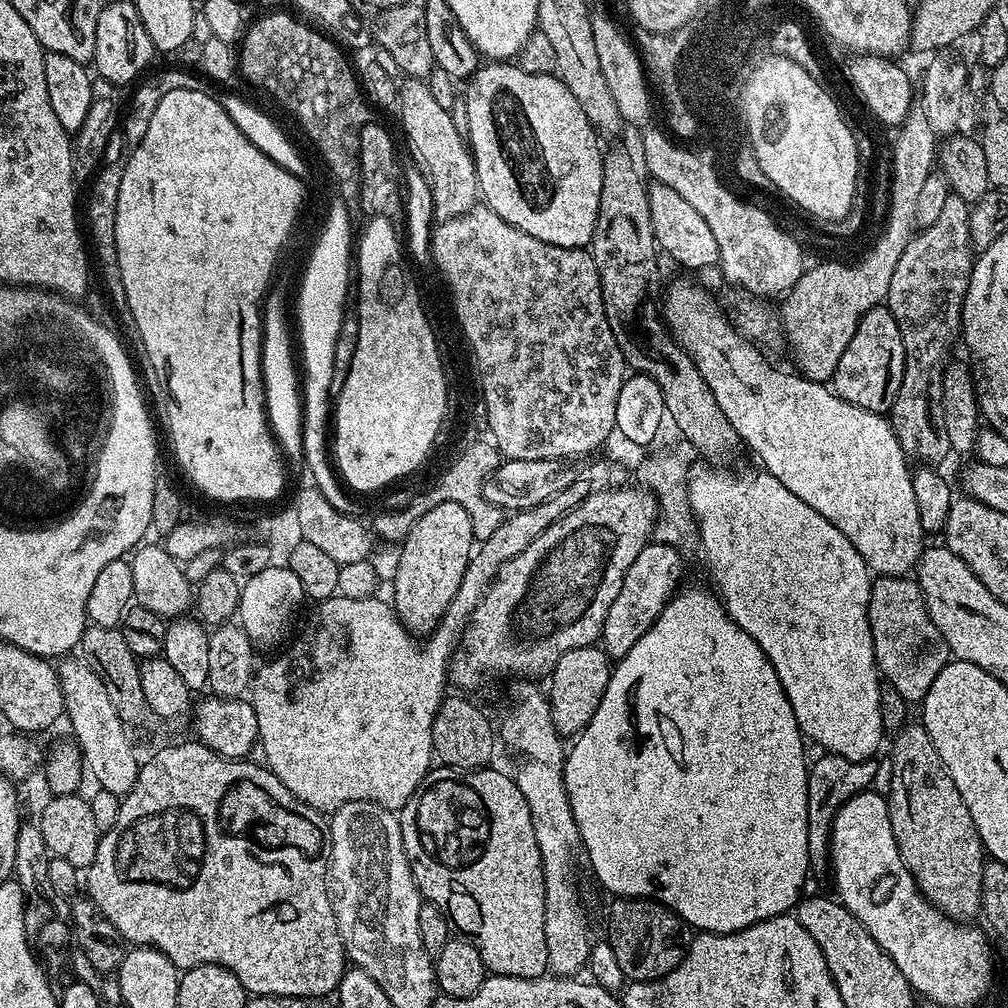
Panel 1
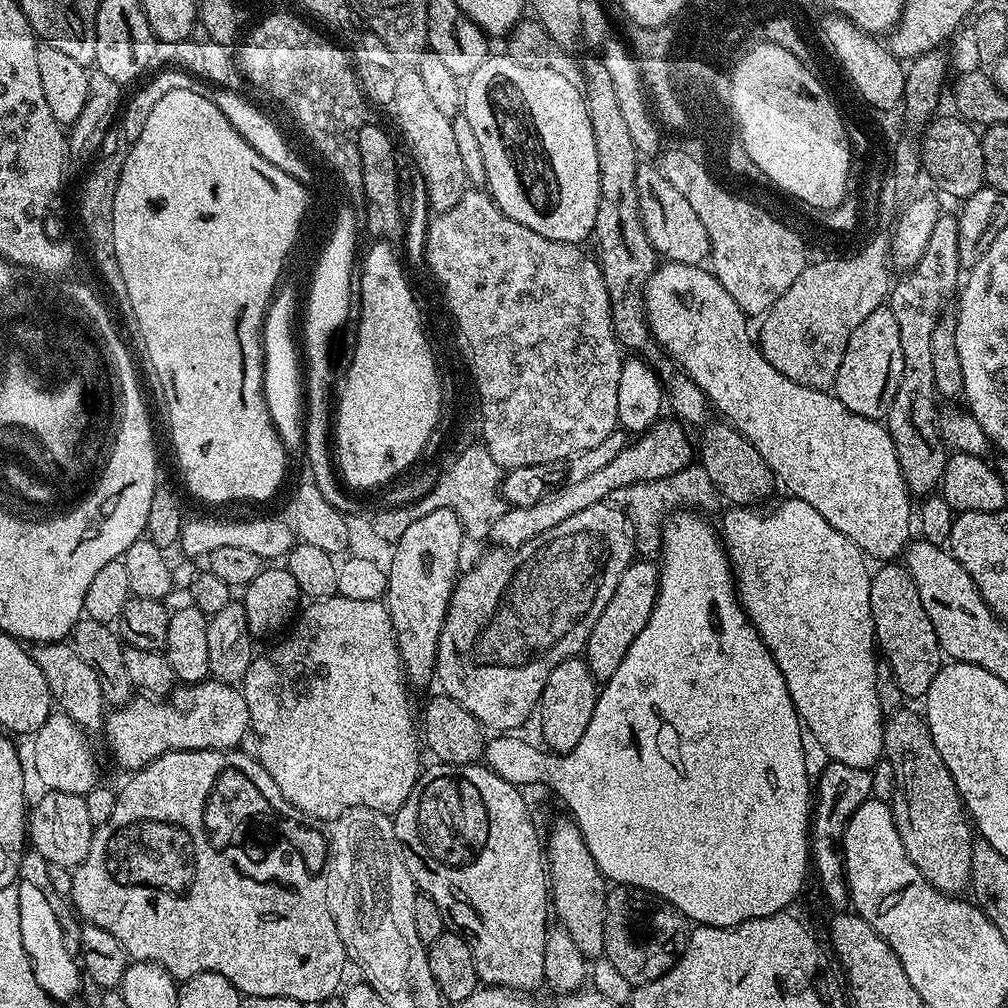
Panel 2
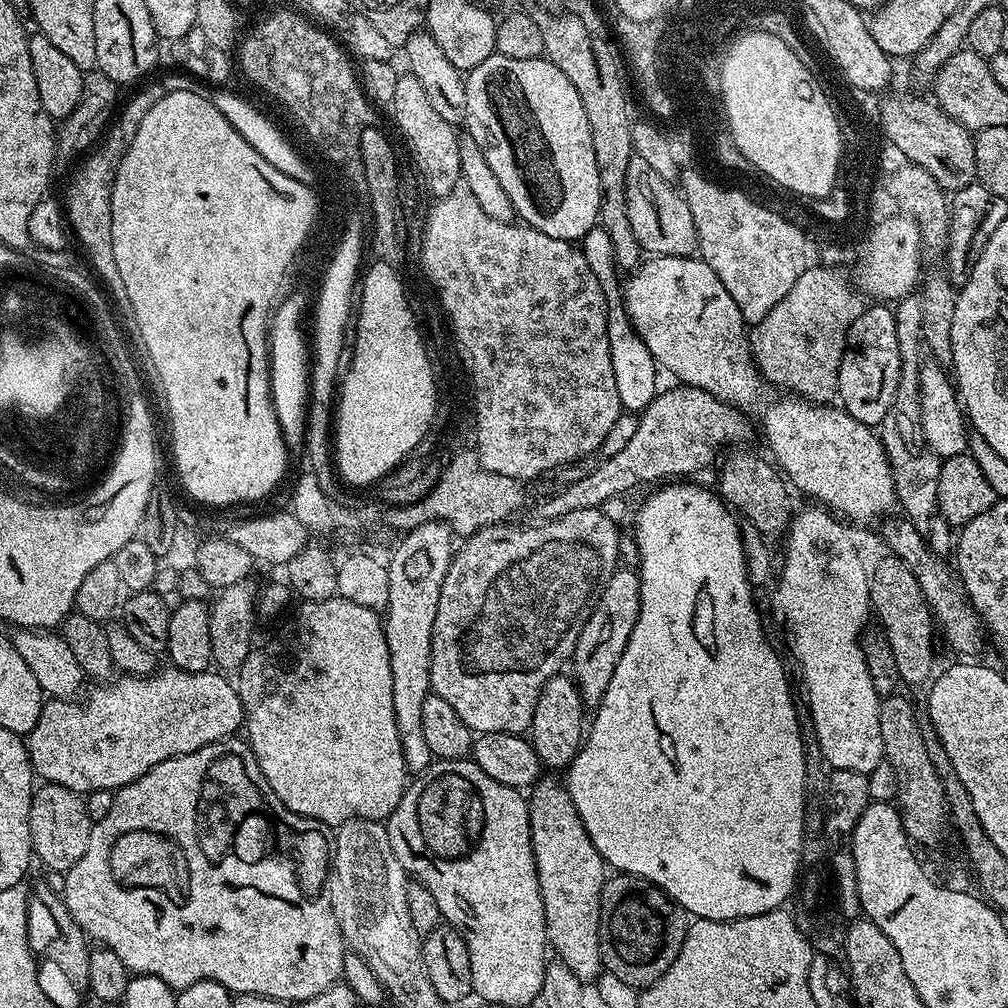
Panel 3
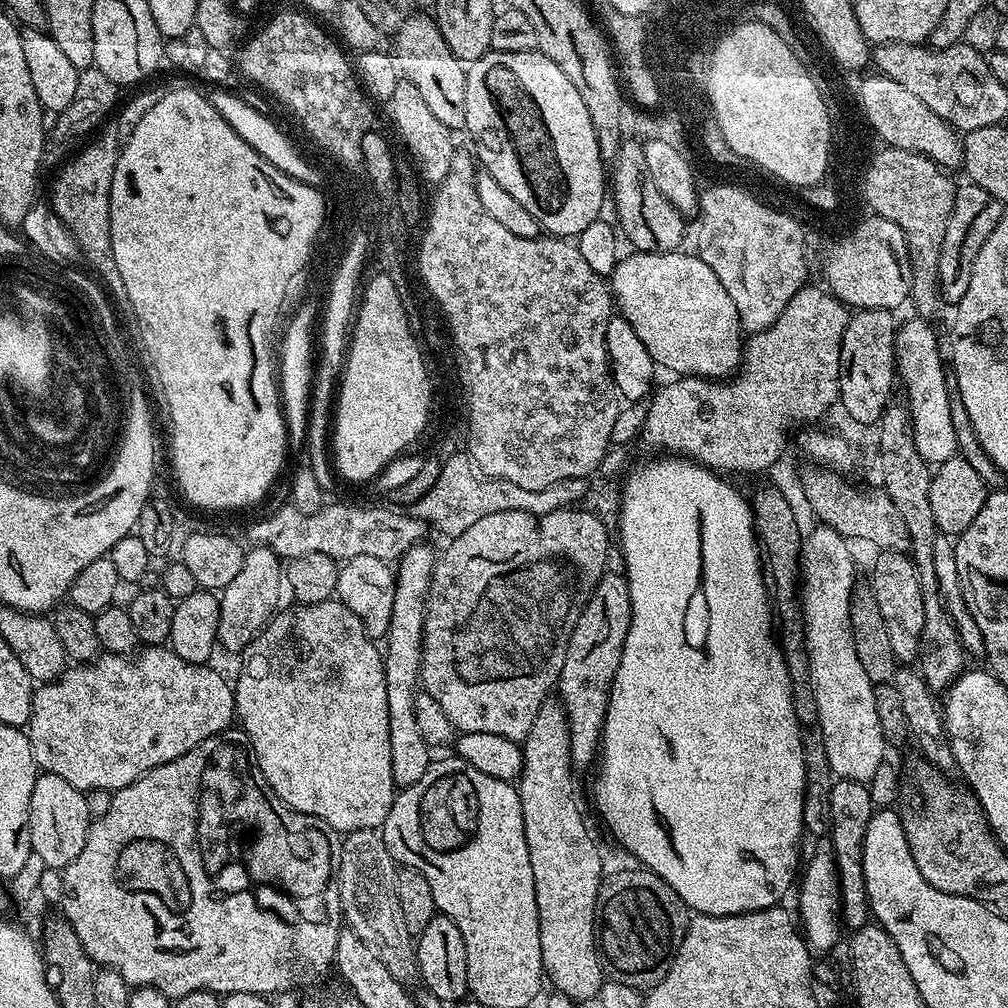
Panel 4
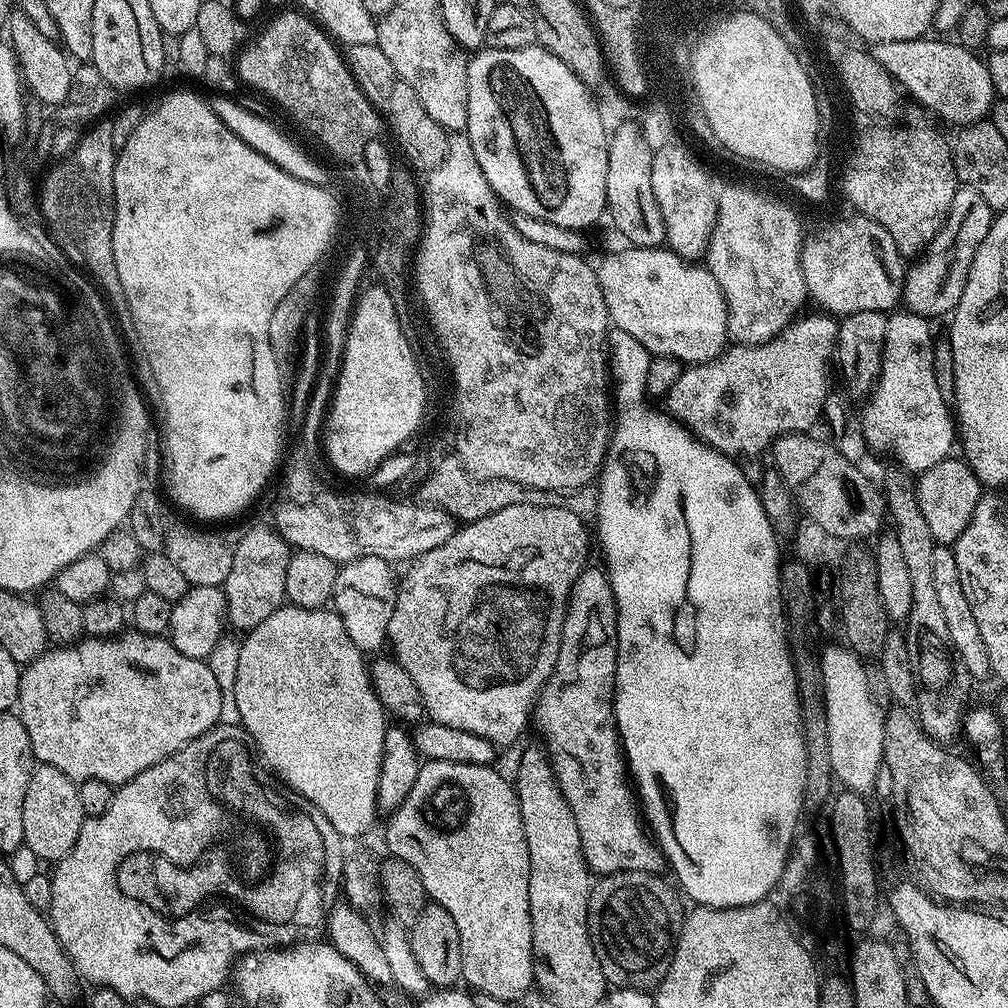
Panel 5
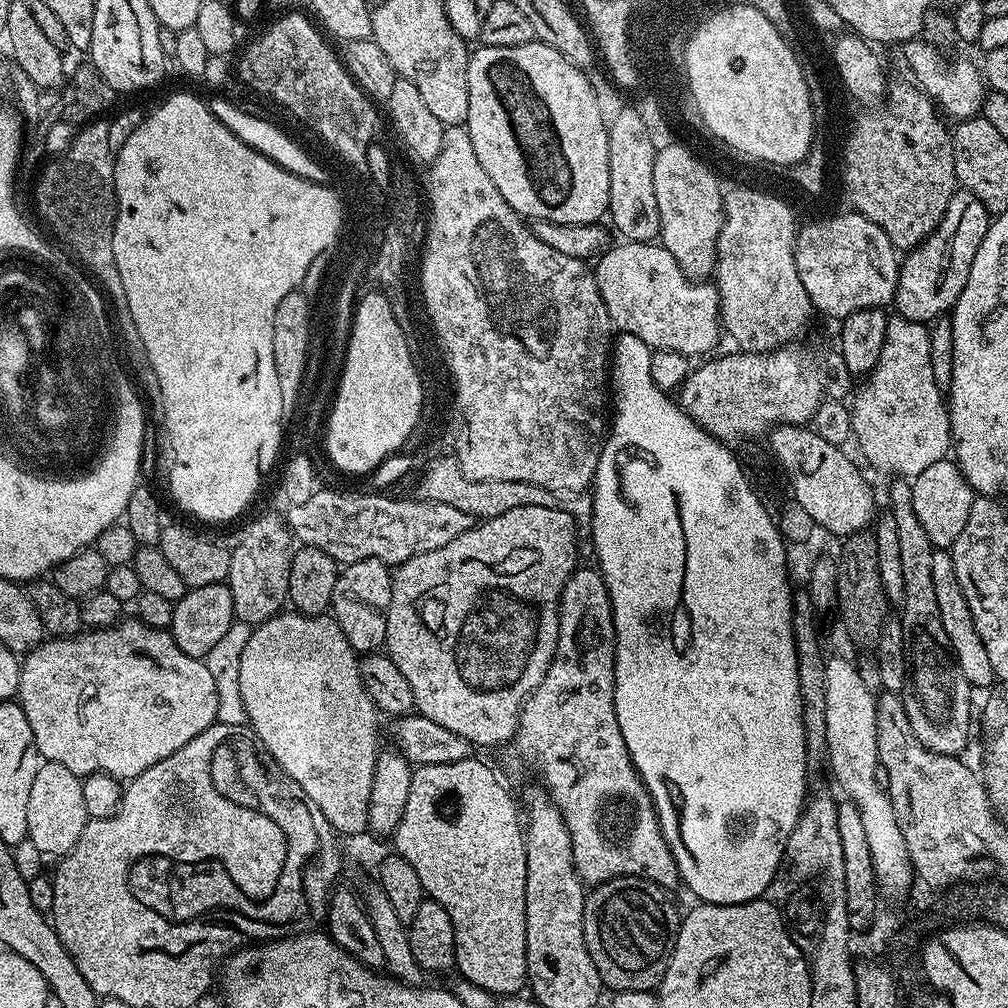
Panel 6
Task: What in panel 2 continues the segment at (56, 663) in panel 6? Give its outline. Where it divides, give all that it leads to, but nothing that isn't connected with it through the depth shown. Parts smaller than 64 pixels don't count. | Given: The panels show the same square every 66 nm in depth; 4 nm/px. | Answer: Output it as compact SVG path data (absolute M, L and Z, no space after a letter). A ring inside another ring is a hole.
M207 679L200 684L186 684L172 689L167 698L133 698L127 704L107 713L102 725L103 735L108 735L108 744L112 747L112 756L127 770L145 768L154 758L167 752L178 750L236 750L250 732L250 710L246 698L239 687L224 684L221 680ZM53 711L51 716L46 718L46 722L31 737L32 743L32 764L30 760L30 768L36 771L36 776L45 785L43 786L50 792L65 792L66 794L74 794L75 796L83 796L85 792L89 792L91 788L97 787L100 776L100 768L96 765L96 756L92 753L92 744L89 733L83 728L79 728L69 716L65 716L63 712Z

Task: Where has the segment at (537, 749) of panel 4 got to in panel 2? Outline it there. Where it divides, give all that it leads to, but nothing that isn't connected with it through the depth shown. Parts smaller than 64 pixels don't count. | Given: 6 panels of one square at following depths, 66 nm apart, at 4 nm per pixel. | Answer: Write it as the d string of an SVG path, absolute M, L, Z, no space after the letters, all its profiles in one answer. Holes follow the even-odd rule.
M573 658L558 662L558 666L550 670L550 678L546 678L546 686L540 695L538 720L540 716L540 732L556 754L566 754L578 746L582 734L586 734L586 726L590 726L597 695L598 681L589 670L587 660ZM563 819L554 821L552 833L546 836L550 908L555 919L556 916L560 919L557 920L559 927L566 929L570 938L574 938L574 946L578 946L581 954L586 958L600 958L604 956L604 923L610 888L575 820Z

